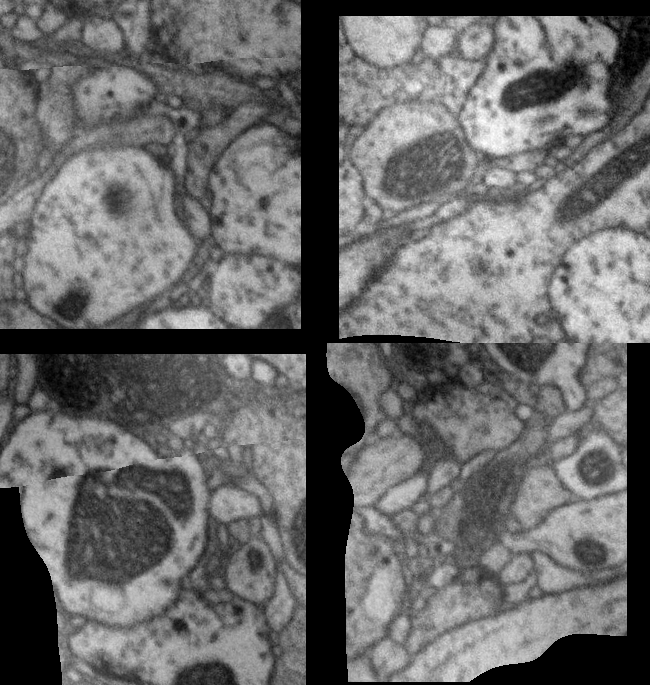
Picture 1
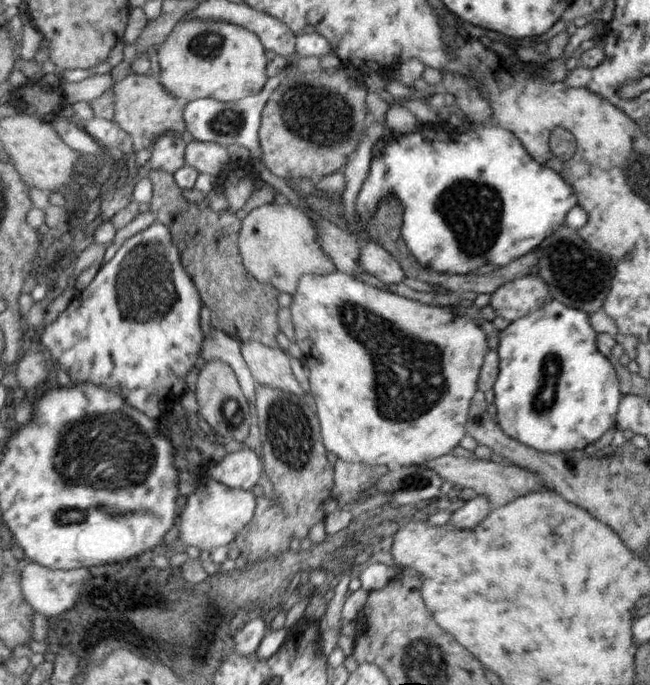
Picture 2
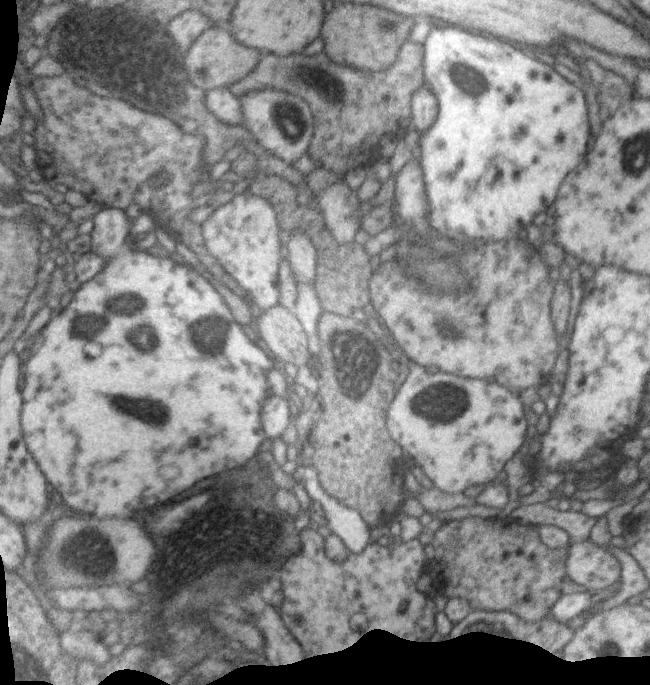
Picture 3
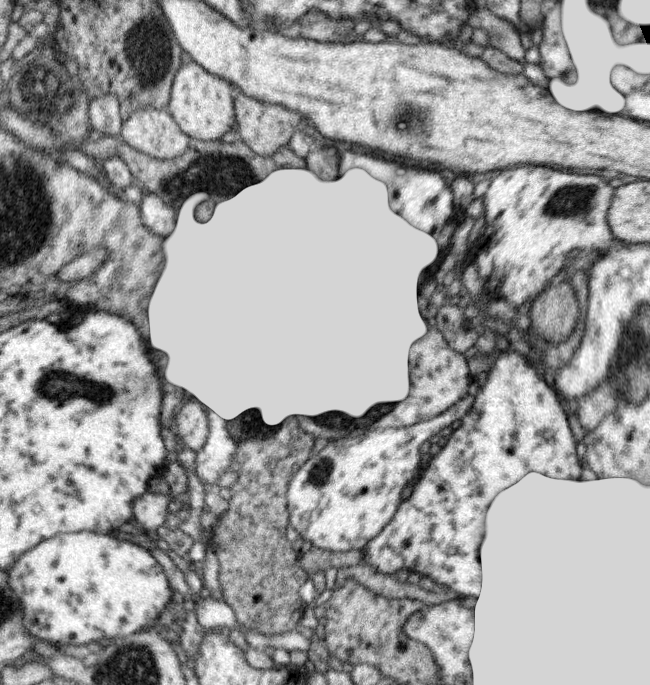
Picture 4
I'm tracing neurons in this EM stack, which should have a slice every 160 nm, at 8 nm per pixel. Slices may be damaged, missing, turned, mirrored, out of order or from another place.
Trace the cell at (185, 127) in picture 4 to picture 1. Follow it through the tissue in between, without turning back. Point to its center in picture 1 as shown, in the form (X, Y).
(603, 532)

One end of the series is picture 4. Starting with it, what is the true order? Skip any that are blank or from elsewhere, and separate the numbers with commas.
4, 3, 1, 2

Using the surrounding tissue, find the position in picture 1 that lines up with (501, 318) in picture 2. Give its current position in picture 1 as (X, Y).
(221, 278)

